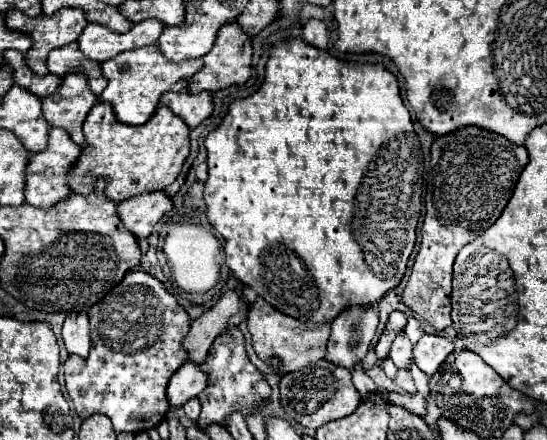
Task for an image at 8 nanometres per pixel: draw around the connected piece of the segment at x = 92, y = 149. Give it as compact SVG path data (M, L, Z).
M97 102L87 114L83 134L87 146L81 150L67 176L73 194L87 196L97 178L107 180L105 196L113 202L123 202L145 192L165 190L177 180L181 166L189 156L189 128L167 106L159 106L147 124L127 126L115 118L111 104Z

